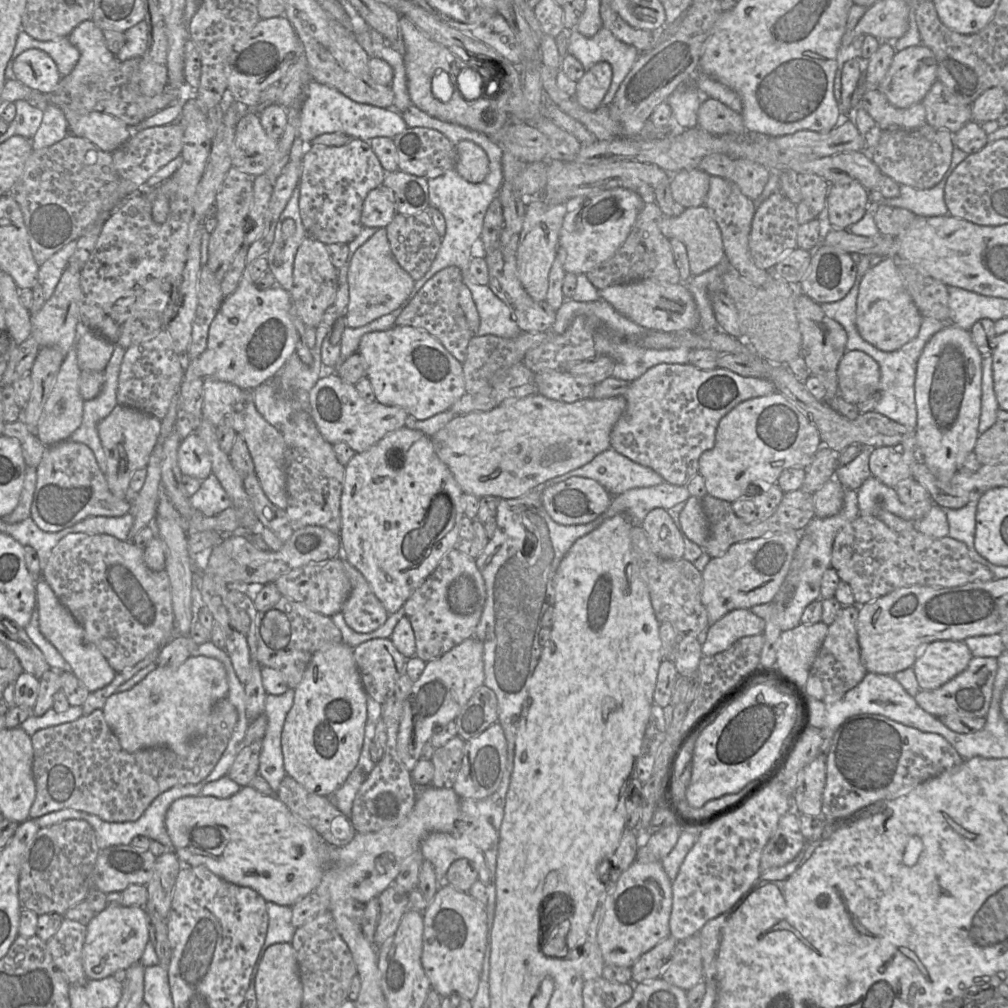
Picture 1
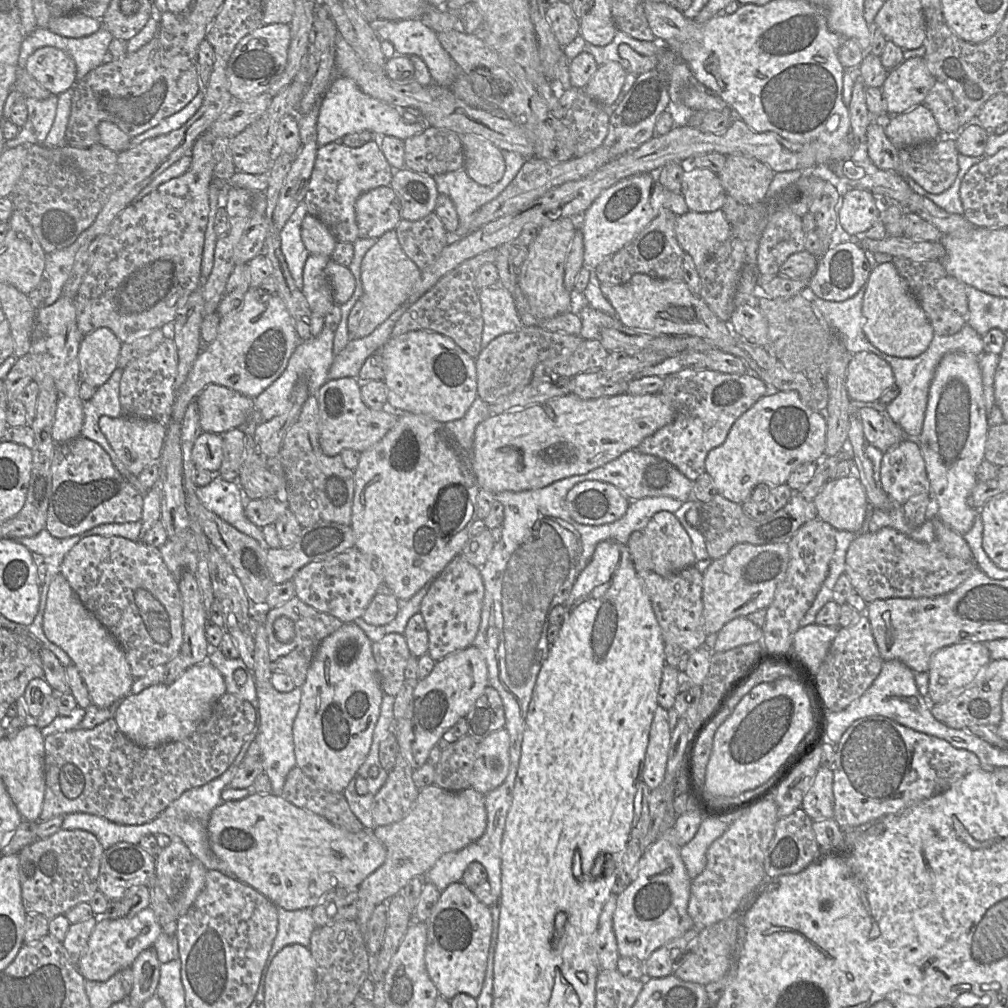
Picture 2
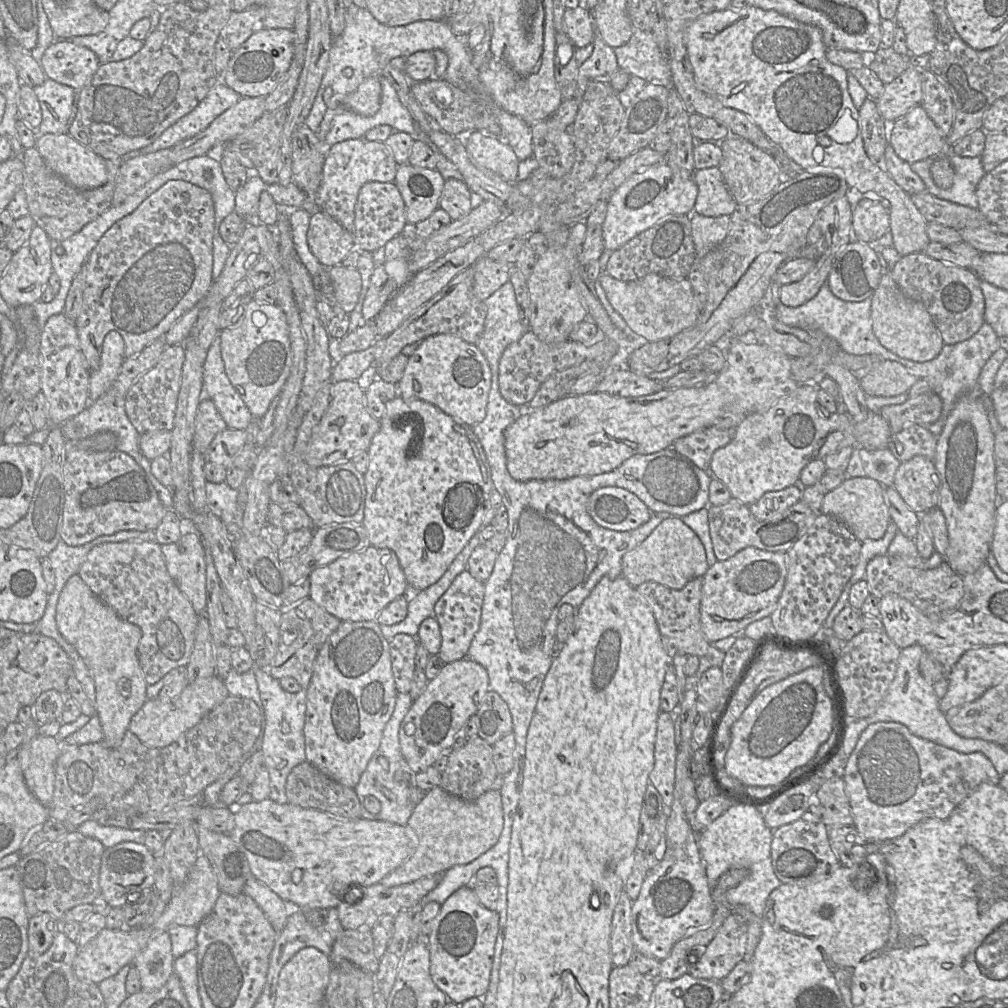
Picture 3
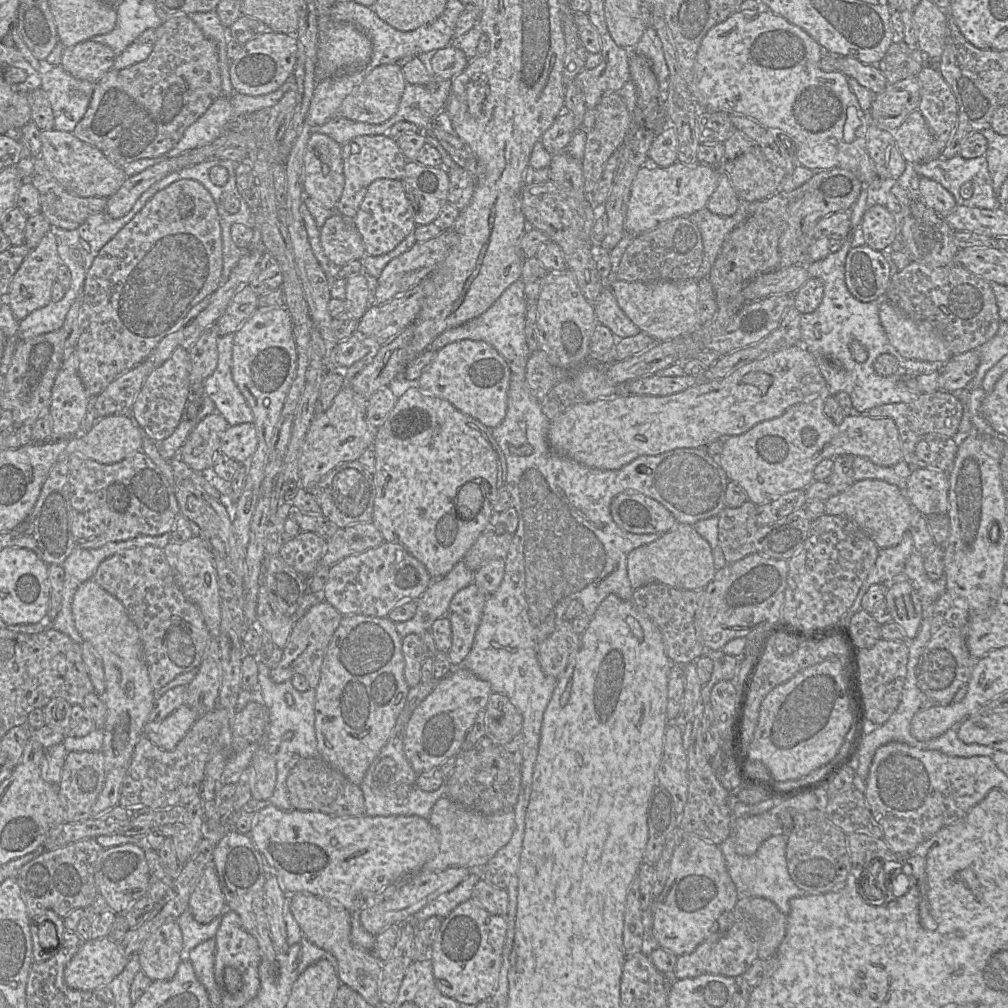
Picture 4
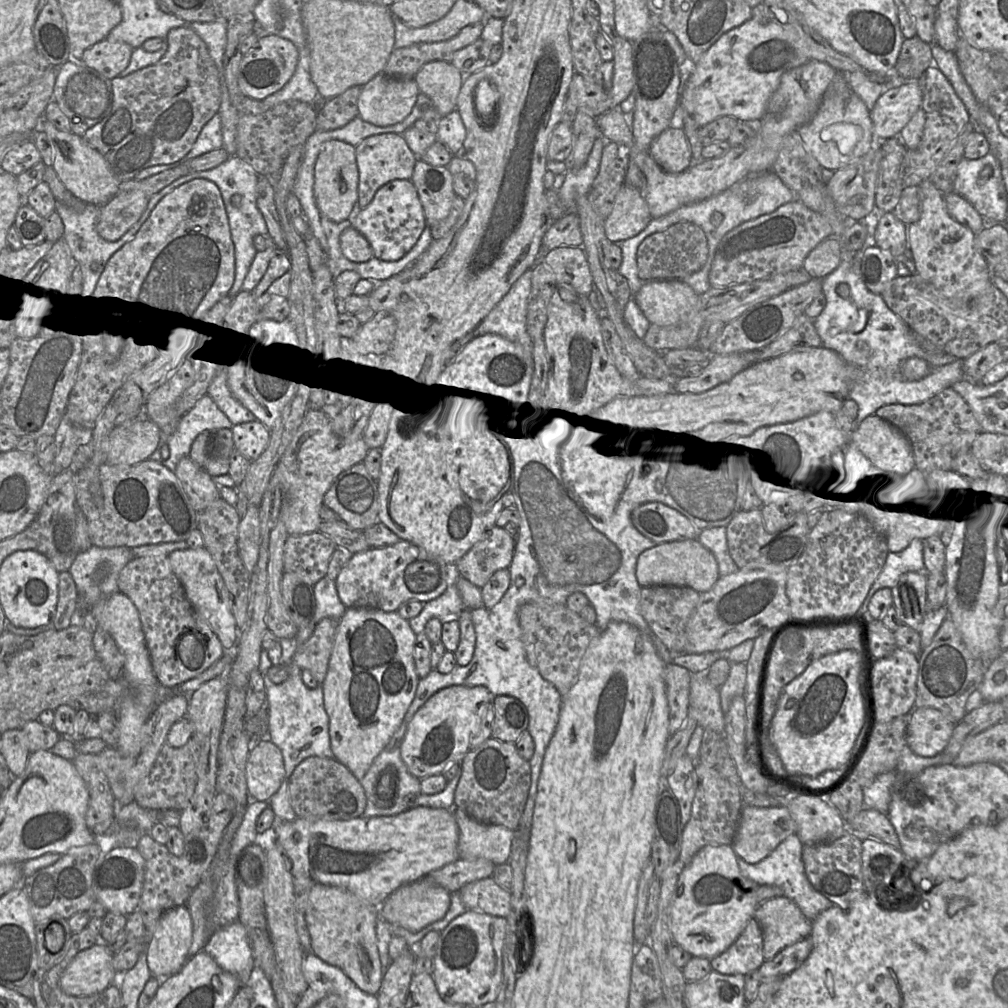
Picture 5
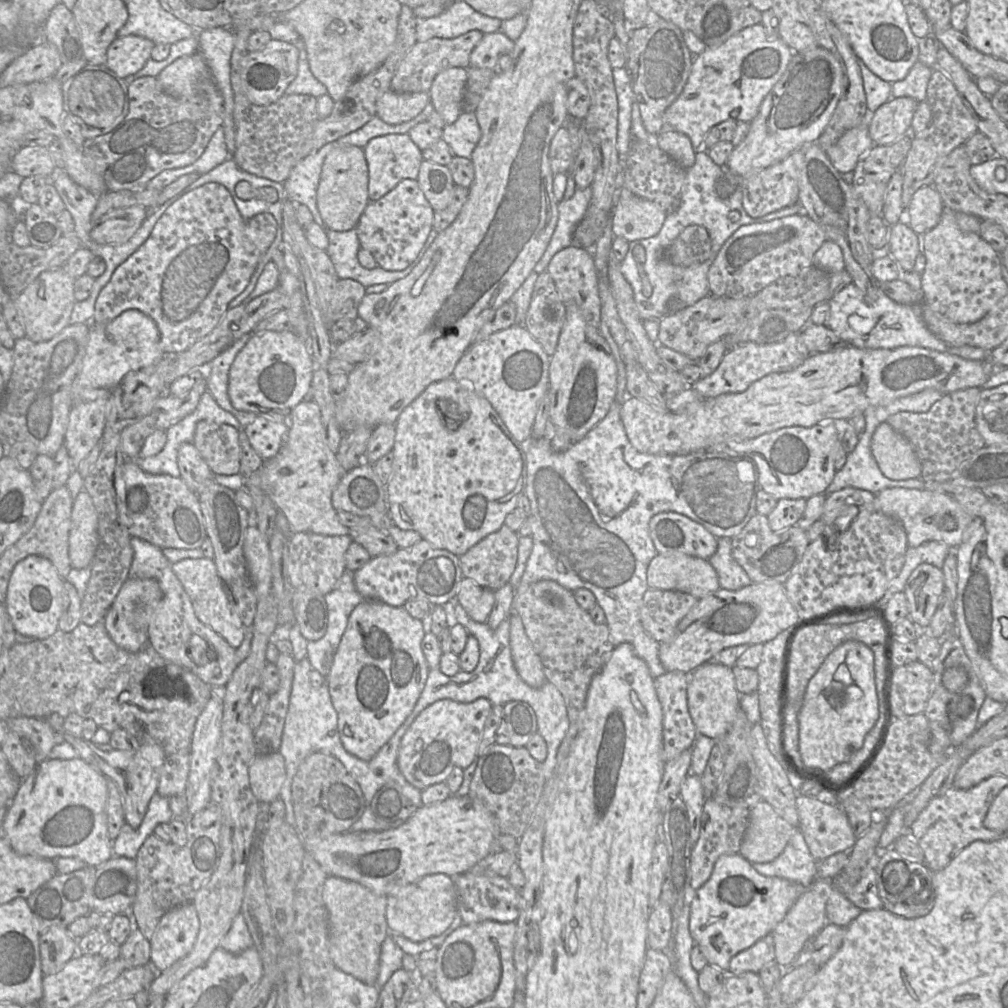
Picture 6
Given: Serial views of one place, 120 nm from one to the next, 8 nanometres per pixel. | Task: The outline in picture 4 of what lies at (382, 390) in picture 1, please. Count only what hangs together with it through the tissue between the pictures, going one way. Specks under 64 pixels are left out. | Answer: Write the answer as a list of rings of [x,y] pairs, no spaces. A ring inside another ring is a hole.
[[[464,339],[439,349],[416,386],[425,394],[447,400],[481,424],[495,428],[506,416],[510,374],[507,361],[495,348],[484,341]]]

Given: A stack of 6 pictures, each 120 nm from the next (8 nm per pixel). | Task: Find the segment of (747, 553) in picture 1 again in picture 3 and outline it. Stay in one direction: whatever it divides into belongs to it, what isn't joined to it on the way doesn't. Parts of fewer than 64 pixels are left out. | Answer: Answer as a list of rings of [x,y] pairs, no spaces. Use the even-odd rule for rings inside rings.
[[[746,547],[724,561],[709,566],[703,576],[700,622],[703,635],[712,644],[732,635],[743,635],[744,629],[754,621],[770,616],[783,590],[787,574],[787,552],[770,552]]]

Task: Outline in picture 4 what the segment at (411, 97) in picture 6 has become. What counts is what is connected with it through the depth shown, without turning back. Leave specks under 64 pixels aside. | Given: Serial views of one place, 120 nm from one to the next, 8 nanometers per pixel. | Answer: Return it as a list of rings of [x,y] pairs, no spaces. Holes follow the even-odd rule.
[[[401,64],[379,65],[370,70],[363,81],[343,100],[338,116],[369,124],[384,123],[396,113],[406,84]]]

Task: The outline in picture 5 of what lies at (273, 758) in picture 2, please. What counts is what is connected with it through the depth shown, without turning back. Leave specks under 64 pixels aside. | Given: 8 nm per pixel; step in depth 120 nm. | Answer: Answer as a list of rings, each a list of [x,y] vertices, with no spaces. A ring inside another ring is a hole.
[[[262,649],[258,670],[266,692],[268,710],[268,739],[275,744],[282,753],[285,776],[279,789],[271,796],[267,806],[271,807],[279,820],[292,821],[297,816],[290,804],[288,779],[295,767],[305,758],[310,756],[334,758],[330,746],[329,717],[324,708],[322,684],[314,689],[308,688],[302,678],[302,670],[293,668],[288,678],[274,684],[267,676],[268,669],[272,666],[268,657],[268,650]]]

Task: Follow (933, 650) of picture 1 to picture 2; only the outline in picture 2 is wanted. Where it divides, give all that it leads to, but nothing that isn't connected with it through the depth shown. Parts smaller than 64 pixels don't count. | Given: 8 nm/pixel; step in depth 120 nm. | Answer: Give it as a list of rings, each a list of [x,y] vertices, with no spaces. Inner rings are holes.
[[[962,642],[935,652],[928,668],[928,701],[940,703],[970,684],[991,661],[982,643]]]

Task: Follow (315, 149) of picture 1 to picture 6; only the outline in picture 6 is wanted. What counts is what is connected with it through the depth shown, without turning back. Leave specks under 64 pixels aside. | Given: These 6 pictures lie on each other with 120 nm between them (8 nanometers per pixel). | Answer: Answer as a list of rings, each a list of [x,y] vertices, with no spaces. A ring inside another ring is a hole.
[[[389,134],[371,139],[363,148],[368,166],[368,197],[370,202],[382,198],[404,179],[416,180],[419,174],[422,151],[408,134]]]

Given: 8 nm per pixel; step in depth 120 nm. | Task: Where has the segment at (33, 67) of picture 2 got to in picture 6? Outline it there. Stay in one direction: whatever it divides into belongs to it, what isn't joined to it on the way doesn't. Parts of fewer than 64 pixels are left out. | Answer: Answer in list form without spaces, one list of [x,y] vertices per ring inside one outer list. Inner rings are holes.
[[[137,35],[117,37],[108,47],[105,66],[126,78],[144,67],[154,46],[153,41]]]

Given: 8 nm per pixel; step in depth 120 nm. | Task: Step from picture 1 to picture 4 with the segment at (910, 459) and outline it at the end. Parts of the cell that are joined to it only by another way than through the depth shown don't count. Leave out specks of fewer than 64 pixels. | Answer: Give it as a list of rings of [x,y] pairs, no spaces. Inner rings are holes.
[[[913,467],[904,490],[910,502],[924,516],[947,514],[948,491],[947,472],[930,467]]]

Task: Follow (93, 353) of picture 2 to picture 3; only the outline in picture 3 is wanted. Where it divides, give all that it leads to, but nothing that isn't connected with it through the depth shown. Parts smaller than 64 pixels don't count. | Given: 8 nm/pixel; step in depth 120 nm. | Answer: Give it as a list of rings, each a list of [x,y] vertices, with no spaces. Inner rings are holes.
[[[117,331],[108,332],[103,341],[99,366],[90,371],[88,403],[96,401],[110,389],[124,359],[122,336]]]

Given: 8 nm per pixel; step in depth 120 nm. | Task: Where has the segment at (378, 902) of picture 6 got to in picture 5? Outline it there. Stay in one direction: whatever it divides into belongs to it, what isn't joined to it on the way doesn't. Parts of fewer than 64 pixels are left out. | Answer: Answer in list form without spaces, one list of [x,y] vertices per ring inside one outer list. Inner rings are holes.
[[[321,883],[311,888],[305,913],[311,951],[340,968],[362,991],[371,995],[378,994],[383,977],[376,935],[378,916],[379,907],[366,904],[343,888]]]

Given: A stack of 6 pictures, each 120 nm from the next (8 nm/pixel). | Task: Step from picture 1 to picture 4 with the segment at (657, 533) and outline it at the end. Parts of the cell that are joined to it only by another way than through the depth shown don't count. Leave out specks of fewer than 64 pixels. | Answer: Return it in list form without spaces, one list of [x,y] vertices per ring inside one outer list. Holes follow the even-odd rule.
[[[682,523],[657,540],[631,550],[626,566],[634,590],[649,583],[662,583],[677,589],[703,590],[717,571],[710,544],[692,525]]]

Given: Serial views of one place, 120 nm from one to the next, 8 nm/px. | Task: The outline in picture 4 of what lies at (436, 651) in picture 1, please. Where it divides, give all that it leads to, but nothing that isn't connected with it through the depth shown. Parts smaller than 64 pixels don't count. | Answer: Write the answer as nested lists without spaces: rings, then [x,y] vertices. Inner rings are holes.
[[[475,584],[459,590],[446,614],[451,624],[452,644],[447,656],[451,664],[460,665],[469,654],[480,622],[487,595]]]

